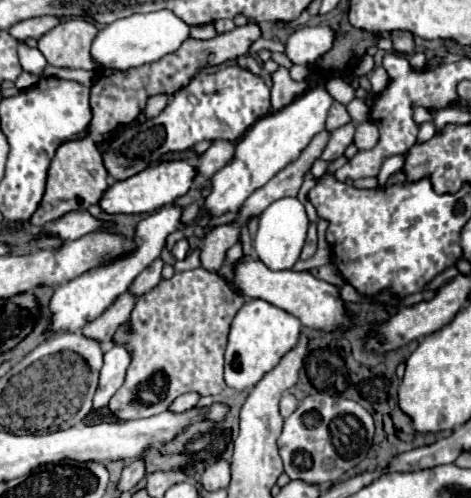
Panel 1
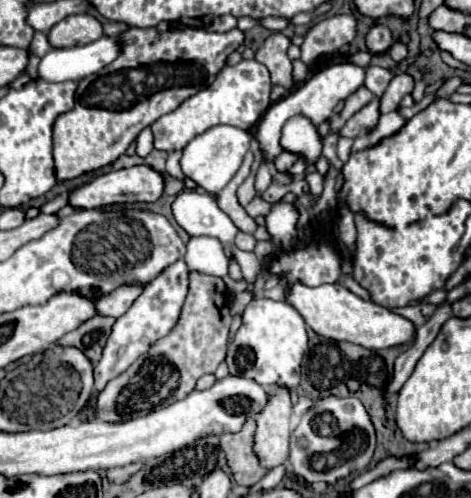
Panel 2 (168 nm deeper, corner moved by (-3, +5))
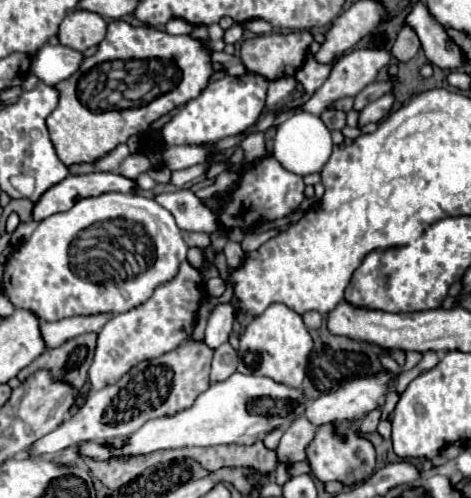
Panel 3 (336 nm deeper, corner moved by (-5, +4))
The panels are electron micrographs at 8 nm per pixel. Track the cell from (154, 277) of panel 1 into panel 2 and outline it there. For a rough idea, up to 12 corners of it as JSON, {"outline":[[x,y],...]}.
{"outline":[[121,286],[95,302],[99,316],[119,318],[141,294],[141,286]]}

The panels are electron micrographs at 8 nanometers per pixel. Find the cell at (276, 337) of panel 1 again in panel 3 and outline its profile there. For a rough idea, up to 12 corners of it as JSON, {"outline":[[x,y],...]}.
{"outline":[[271,305],[241,333],[237,371],[299,389],[313,339]]}

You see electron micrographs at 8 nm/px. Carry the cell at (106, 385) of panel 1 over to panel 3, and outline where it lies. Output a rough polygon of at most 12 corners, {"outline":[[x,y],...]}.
{"outline":[[189,261],[99,331],[97,391],[193,331],[205,281]]}

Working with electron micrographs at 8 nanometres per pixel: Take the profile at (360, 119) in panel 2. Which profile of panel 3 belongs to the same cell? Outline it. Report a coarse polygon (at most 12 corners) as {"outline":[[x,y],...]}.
{"outline":[[391,93],[379,97],[359,113],[359,125],[379,121],[393,105]]}

